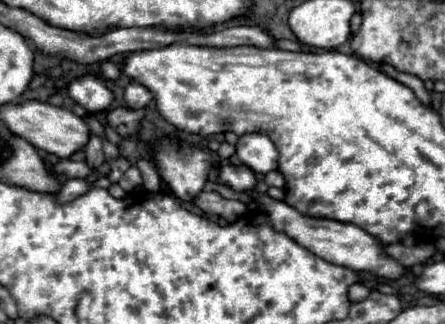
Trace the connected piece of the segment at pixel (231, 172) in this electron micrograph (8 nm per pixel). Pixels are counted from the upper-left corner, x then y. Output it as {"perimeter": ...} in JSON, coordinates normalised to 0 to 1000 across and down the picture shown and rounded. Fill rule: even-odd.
{"perimeter":[[[497,509],[488,552],[524,590],[564,590],[573,571],[573,540],[551,509]]]}

